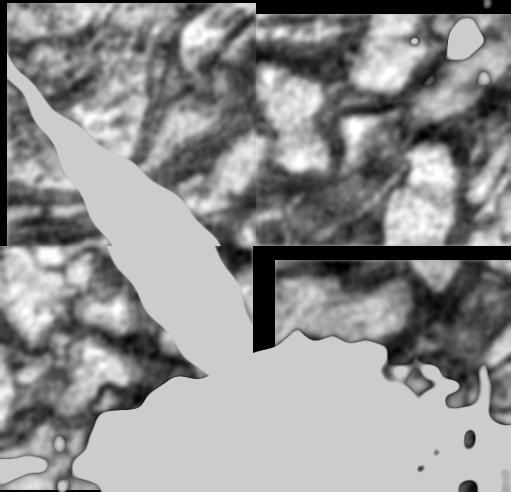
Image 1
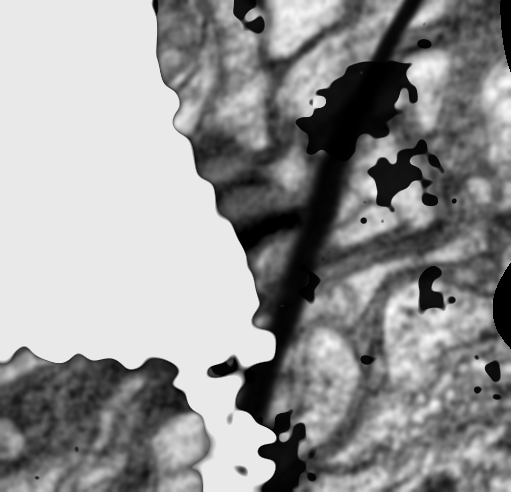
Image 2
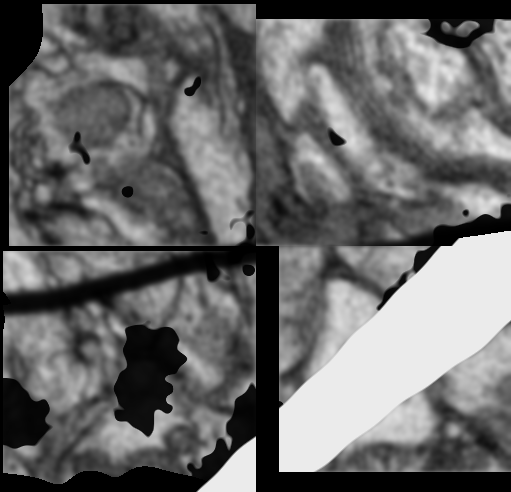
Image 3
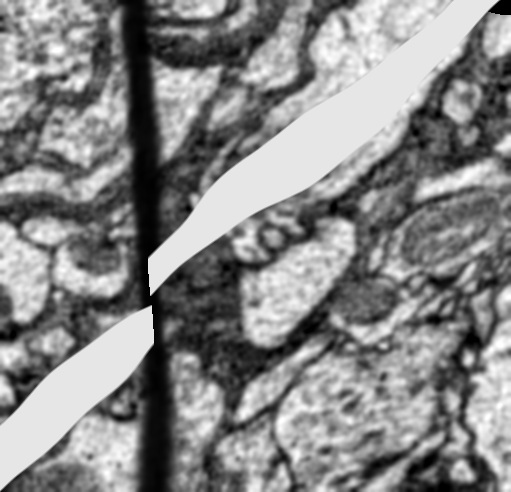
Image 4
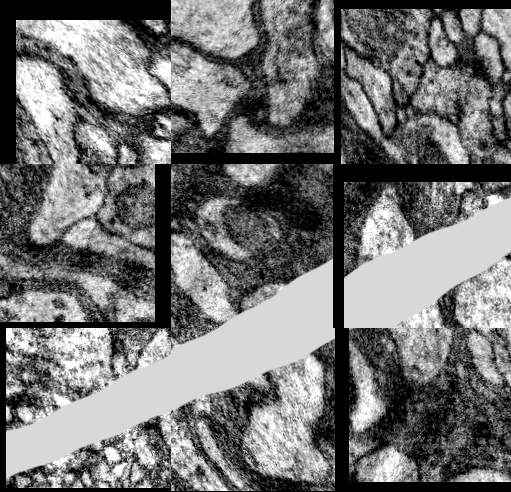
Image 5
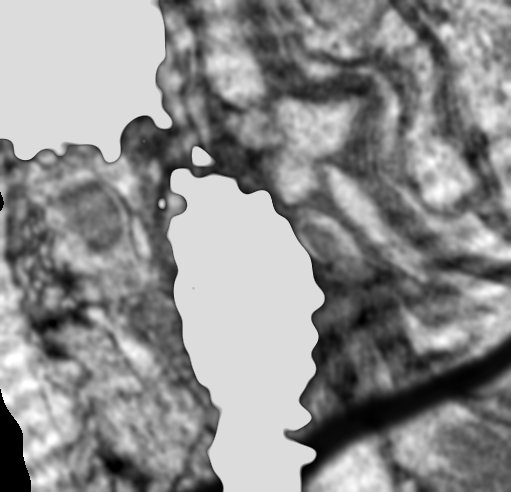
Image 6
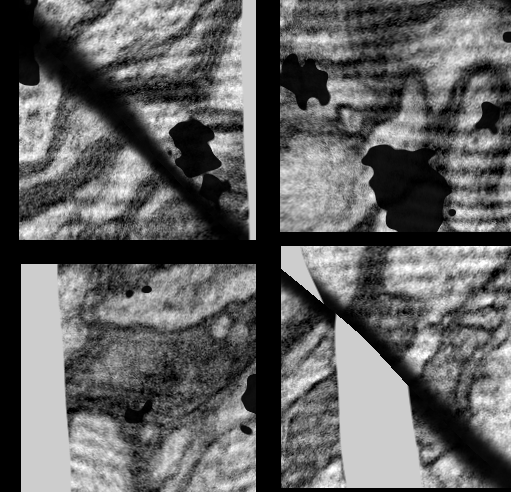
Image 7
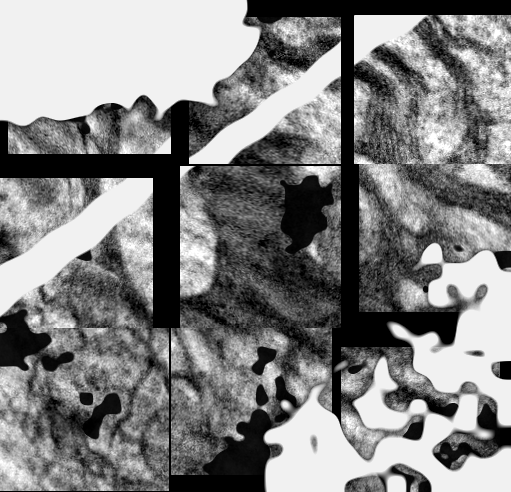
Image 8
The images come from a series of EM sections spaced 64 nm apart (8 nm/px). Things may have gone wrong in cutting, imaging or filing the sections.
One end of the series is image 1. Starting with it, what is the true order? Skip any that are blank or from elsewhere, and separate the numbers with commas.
1, 7, 5, 2, 8, 6, 3, 4

